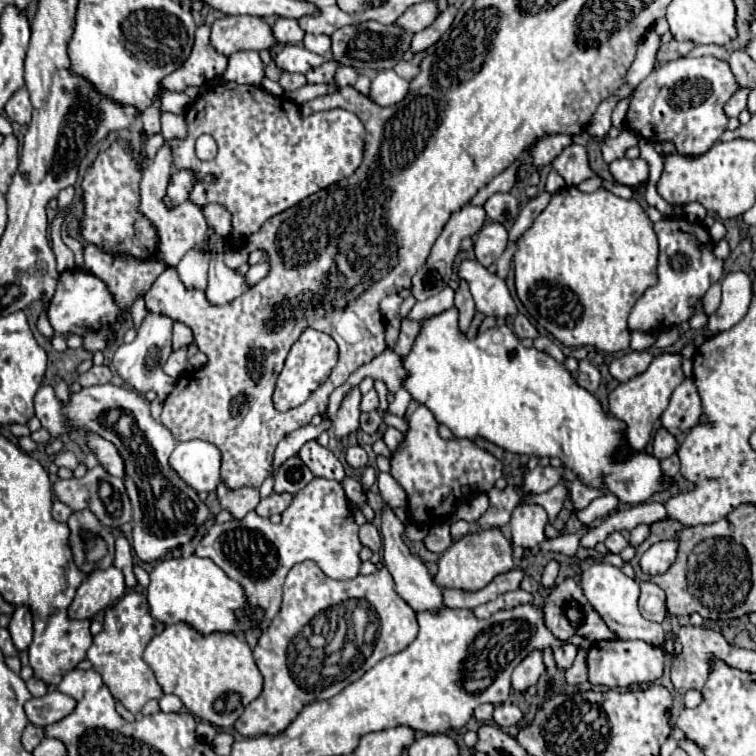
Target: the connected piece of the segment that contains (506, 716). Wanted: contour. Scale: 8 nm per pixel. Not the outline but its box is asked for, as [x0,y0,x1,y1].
[493,703,523,727]

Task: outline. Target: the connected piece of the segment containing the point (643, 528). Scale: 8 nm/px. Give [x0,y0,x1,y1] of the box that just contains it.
[629,523,649,547]

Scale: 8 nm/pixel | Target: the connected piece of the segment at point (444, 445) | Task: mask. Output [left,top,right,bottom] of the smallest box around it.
[389,405,505,523]

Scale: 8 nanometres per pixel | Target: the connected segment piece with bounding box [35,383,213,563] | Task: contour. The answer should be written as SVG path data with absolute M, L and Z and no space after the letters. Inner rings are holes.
M111 383L95 385L73 393L69 403L63 407L55 397L53 387L45 385L35 395L35 415L53 437L69 433L69 421L73 421L81 429L93 431L117 447L125 463L123 481L133 505L133 551L143 563L163 559L173 549L189 543L193 535L197 535L199 527L213 517L209 507L199 499L197 491L191 489L169 465L169 455L175 449L175 437L165 425L151 417L149 401L137 391ZM119 413L121 417L131 415L133 421L129 419L125 425L121 417L117 419Z

